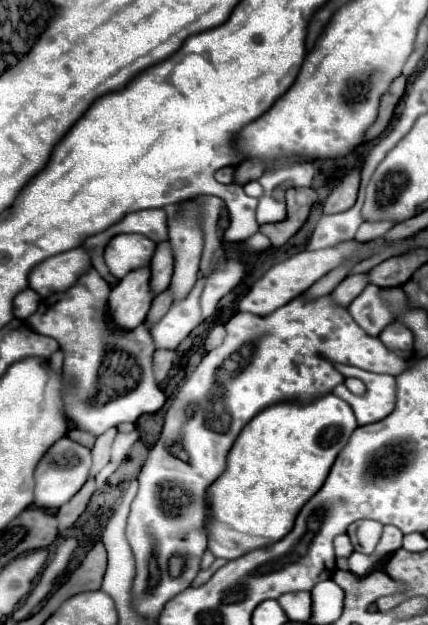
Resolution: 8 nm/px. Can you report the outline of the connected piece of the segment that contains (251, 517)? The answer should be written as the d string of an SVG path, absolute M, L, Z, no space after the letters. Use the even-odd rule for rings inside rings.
M326 394L306 406L282 402L262 410L242 428L228 452L224 474L206 490L214 522L268 542L284 538L292 530L300 508L324 484L330 466L354 428L358 428L358 422L352 406L334 394Z

